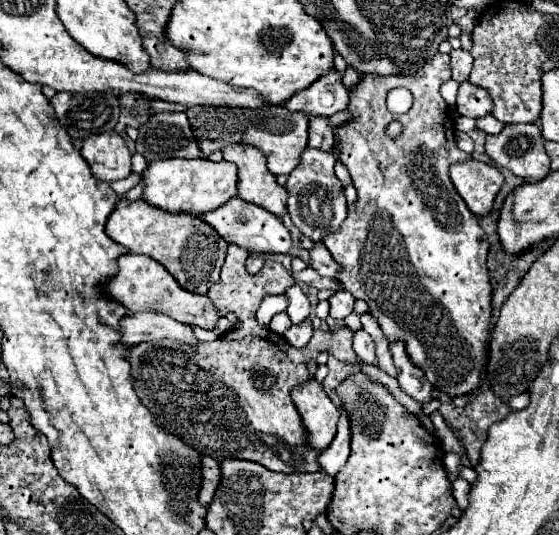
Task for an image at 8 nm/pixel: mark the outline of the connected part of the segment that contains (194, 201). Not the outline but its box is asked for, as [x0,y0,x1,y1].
[143,160,237,214]

